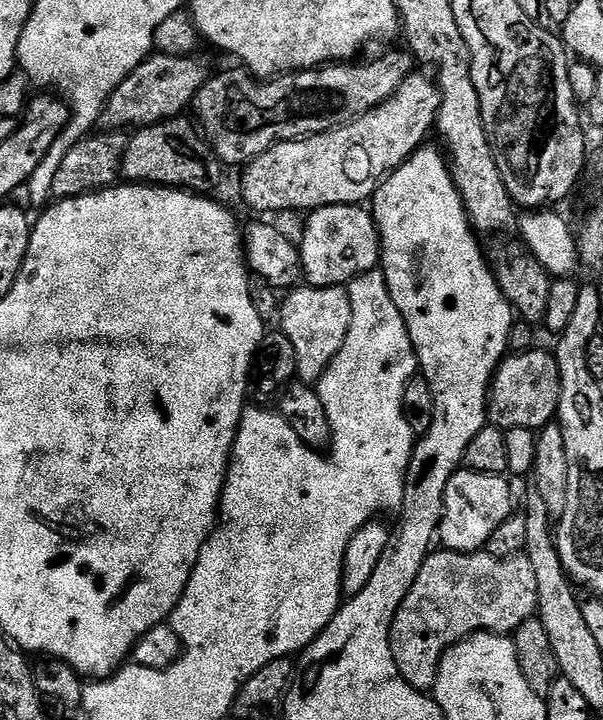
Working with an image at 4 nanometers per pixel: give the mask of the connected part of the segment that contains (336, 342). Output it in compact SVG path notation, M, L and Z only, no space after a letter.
M297 286L283 297L278 328L294 345L296 374L303 383L311 386L319 385L322 374L326 374L330 362L334 362L334 354L338 354L338 350L342 350L346 342L351 317L352 303L348 297L348 289L344 286L338 288Z

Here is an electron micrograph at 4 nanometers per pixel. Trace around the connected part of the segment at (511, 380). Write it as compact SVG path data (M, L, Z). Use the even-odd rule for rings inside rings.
M533 348L528 352L511 353L496 370L490 389L489 421L493 427L504 431L514 428L539 430L551 423L559 413L561 400L561 378L555 355L551 351Z

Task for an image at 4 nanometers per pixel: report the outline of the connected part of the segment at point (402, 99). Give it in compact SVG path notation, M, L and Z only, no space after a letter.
M413 74L398 86L396 94L382 102L374 110L362 114L353 124L326 130L305 140L282 142L266 154L254 158L244 169L240 180L240 192L244 200L256 212L301 212L307 214L318 208L339 204L359 204L371 201L385 176L402 166L418 149L425 147L428 135L436 128L436 116L440 112L440 90L435 79Z

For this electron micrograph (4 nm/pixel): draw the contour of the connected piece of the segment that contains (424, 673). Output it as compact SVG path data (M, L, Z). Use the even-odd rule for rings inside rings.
M486 550L478 552L439 551L433 551L428 555L422 570L418 570L418 578L414 582L414 586L410 586L410 594L406 594L406 602L402 602L390 630L390 650L394 654L394 662L398 662L398 674L402 674L402 678L406 678L406 682L410 682L410 686L414 686L414 690L425 694L431 693L435 689L440 659L446 655L449 648L453 648L455 644L462 642L468 636L473 636L476 632L515 634L518 626L522 626L522 622L533 619L537 615L536 607L538 606L538 582L534 579L534 566L530 566L527 556L521 554L510 558L494 558Z

